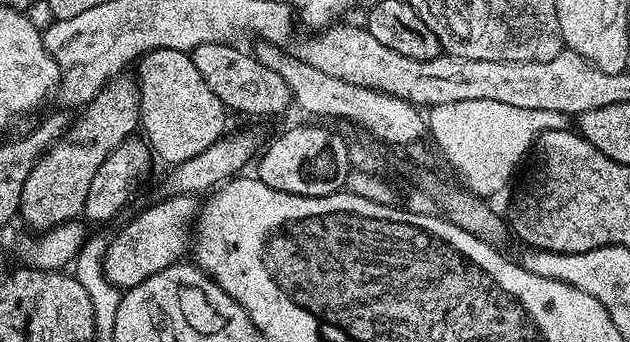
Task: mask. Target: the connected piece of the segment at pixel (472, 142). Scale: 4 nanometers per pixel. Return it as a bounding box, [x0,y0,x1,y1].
[425,100,569,198]

